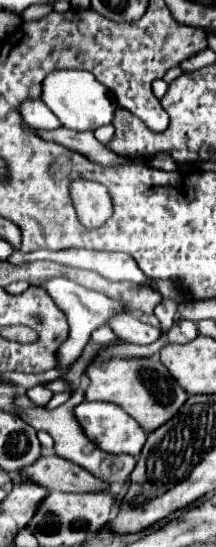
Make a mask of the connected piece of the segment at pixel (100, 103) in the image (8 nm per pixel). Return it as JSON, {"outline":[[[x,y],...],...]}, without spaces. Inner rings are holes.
{"outline":[[[53,71],[43,83],[43,103],[59,117],[61,125],[73,131],[95,131],[111,125],[117,111],[115,97],[87,71]]]}

